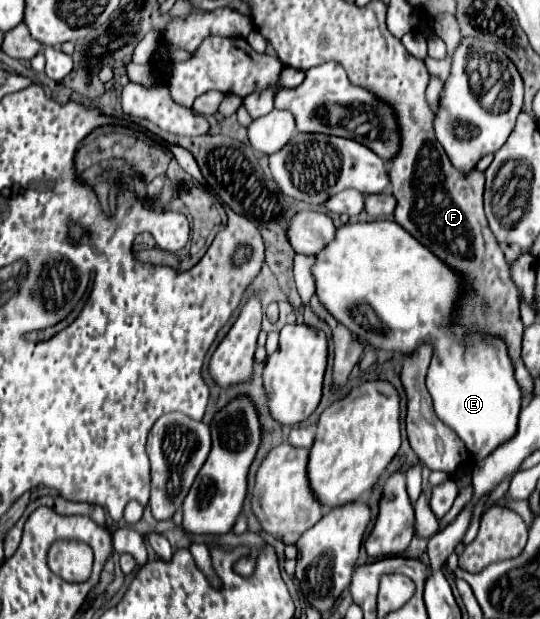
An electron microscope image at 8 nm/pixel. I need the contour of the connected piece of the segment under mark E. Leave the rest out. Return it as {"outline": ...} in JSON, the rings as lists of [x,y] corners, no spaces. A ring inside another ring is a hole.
{"outline":[[[358,221],[338,227],[336,239],[316,255],[312,277],[316,281],[316,295],[330,315],[374,347],[410,353],[410,349],[416,349],[420,343],[430,341],[434,345],[426,385],[434,399],[436,415],[460,435],[476,461],[484,459],[516,435],[522,393],[512,373],[506,343],[498,337],[472,335],[472,339],[462,347],[460,339],[464,339],[464,335],[458,335],[458,327],[450,325],[452,305],[458,301],[462,291],[460,277],[450,267],[444,267],[440,259],[434,259],[434,255],[396,221]]]}

